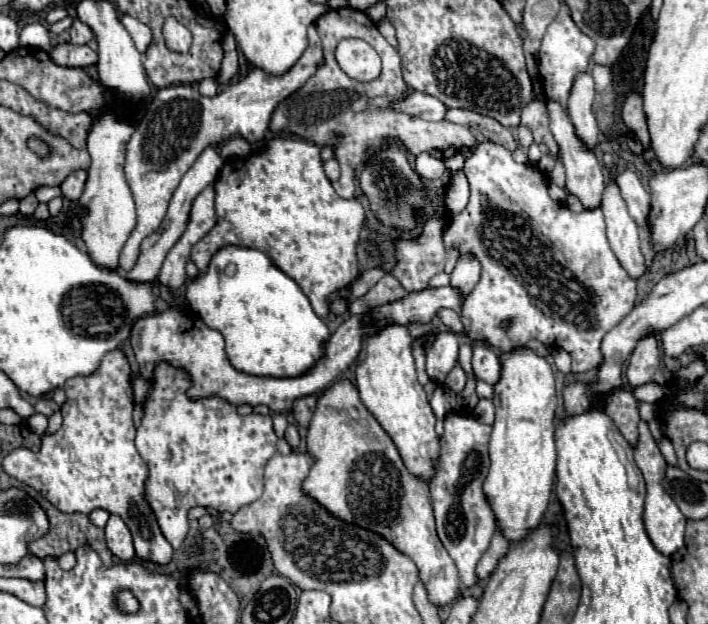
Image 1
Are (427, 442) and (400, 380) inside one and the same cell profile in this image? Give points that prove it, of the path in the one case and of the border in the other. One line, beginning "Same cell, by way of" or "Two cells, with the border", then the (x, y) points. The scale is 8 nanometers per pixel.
Same cell, by way of (417, 433)

